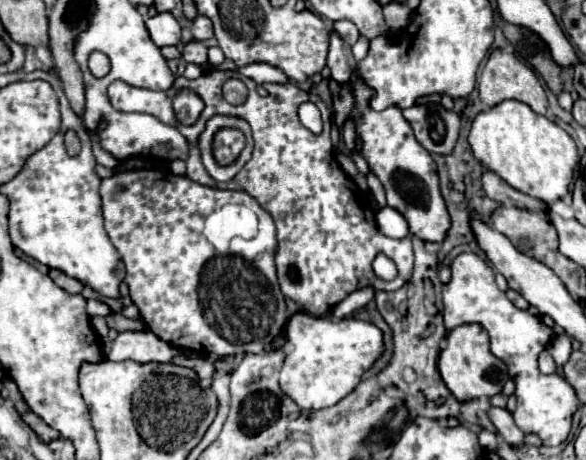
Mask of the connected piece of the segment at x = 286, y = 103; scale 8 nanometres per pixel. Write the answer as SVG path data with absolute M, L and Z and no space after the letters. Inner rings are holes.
M210 69L210 71L204 71L198 79L186 79L186 77L178 77L174 81L174 85L166 91L150 91L150 89L138 89L138 87L132 87L128 83L122 83L122 81L114 81L110 87L108 87L108 97L110 97L110 103L114 109L118 111L136 111L136 113L148 113L148 115L154 115L156 119L160 119L162 123L166 125L172 125L176 127L186 139L188 139L188 145L190 145L190 151L188 151L188 159L186 159L186 175L192 179L192 181L198 181L202 185L208 185L208 187L218 187L218 189L234 189L234 191L244 191L248 195L252 195L274 219L276 223L276 239L278 239L278 249L276 249L276 269L278 269L278 283L280 283L280 289L284 293L284 297L300 303L308 313L312 315L326 315L332 311L334 305L338 305L342 299L346 299L350 293L354 293L356 289L364 289L364 287L374 287L376 291L396 291L398 287L402 287L408 279L410 279L410 271L412 271L412 263L414 263L414 257L412 257L412 241L410 237L406 239L392 239L392 237L386 237L384 233L380 233L380 229L376 227L376 219L374 219L374 211L372 211L372 205L368 199L362 199L362 193L358 189L358 185L352 181L352 179L346 179L344 171L338 169L338 163L332 163L332 141L330 141L330 115L332 111L320 101L320 97L314 97L312 93L306 93L302 91L300 87L296 85L290 85L290 83L262 83L258 85L256 81L240 75L238 71L216 71L216 69ZM230 77L236 77L236 79L242 79L246 83L246 87L250 89L248 93L248 99L244 105L230 105L222 99L222 85L224 81L228 81ZM180 89L190 89L194 91L196 95L202 97L204 101L204 111L198 119L198 123L186 127L186 125L180 125L174 117L174 111L172 111L172 97L180 91ZM304 101L312 101L316 103L316 107L322 113L322 121L324 121L324 131L320 135L314 135L312 131L308 131L306 127L300 125L298 121L298 105L304 103ZM214 115L232 115L232 117L242 117L250 123L252 127L252 137L254 137L254 151L252 151L252 159L240 169L240 173L228 181L228 183L218 183L214 181L204 165L202 165L202 159L200 159L200 149L198 149L198 137L200 133L204 131L206 123L210 117ZM378 253L384 253L388 255L396 267L398 267L398 275L396 279L392 281L384 281L384 279L378 279L374 269L372 269L372 261L376 259Z

